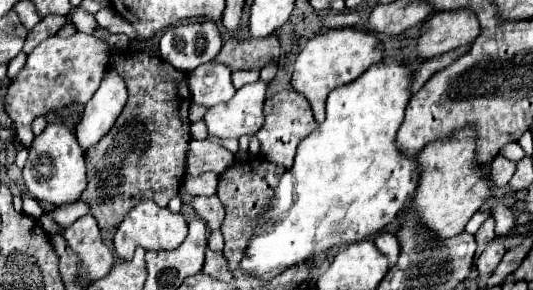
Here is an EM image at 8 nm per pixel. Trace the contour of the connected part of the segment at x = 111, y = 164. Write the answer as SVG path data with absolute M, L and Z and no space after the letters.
M111 51L109 53L109 69L117 71L119 77L125 81L129 99L121 115L117 117L113 129L85 153L87 163L87 189L81 193L81 201L89 205L89 215L97 219L99 229L113 229L117 227L125 215L145 199L153 199L159 207L167 207L167 203L179 193L179 187L187 173L187 149L191 141L189 133L189 73L173 69L167 61L159 57L151 57L147 53L131 53L131 51Z

